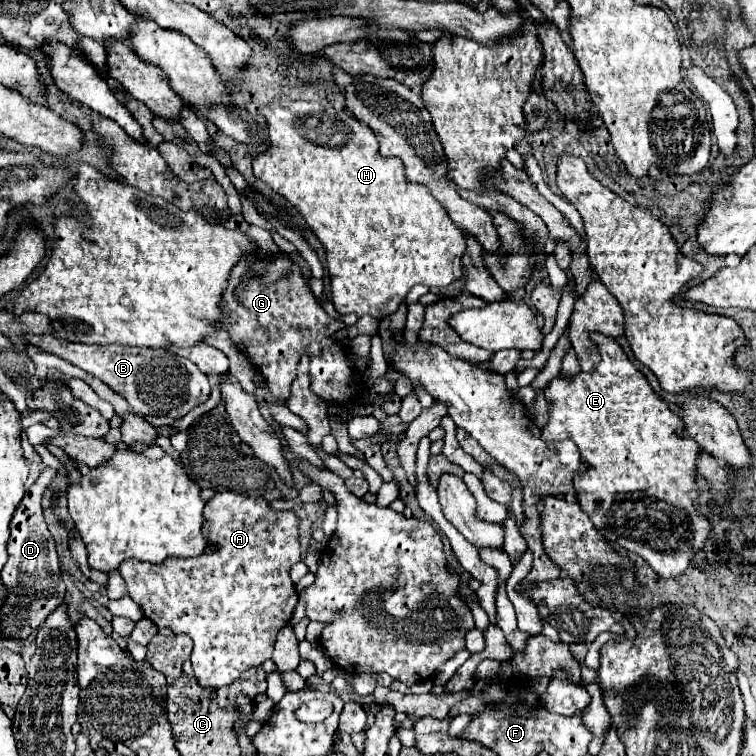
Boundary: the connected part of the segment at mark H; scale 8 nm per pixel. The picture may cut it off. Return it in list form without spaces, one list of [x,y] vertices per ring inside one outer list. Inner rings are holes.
[[[279,97],[259,107],[259,115],[267,121],[269,137],[267,151],[253,159],[253,173],[275,193],[283,195],[323,243],[331,279],[331,301],[337,313],[355,313],[359,317],[371,313],[379,321],[397,311],[413,285],[443,287],[463,277],[461,255],[465,251],[465,233],[453,225],[445,209],[441,209],[425,187],[405,183],[399,159],[381,159],[377,139],[369,127],[357,123],[345,111],[341,113],[315,101],[289,101],[287,105]]]

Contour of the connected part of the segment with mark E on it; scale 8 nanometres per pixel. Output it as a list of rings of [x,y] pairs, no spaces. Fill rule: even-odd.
[[[589,335],[593,345],[599,349],[601,363],[591,373],[577,373],[573,379],[557,375],[545,387],[545,399],[549,403],[549,421],[541,429],[543,441],[571,439],[585,463],[587,471],[573,475],[573,487],[581,509],[589,515],[597,531],[631,553],[643,557],[655,573],[663,579],[681,575],[691,557],[705,545],[711,529],[709,521],[697,513],[697,485],[695,485],[695,461],[699,445],[689,437],[681,437],[675,429],[683,429],[681,419],[653,393],[651,385],[641,371],[627,359],[615,339],[605,335]]]

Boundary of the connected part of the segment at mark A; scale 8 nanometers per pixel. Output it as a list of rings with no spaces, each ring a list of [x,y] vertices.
[[[215,493],[205,505],[203,535],[213,547],[197,557],[169,557],[161,563],[143,563],[137,559],[123,561],[117,571],[125,579],[129,597],[143,609],[159,629],[185,633],[193,639],[191,663],[195,679],[203,689],[219,689],[233,683],[251,667],[271,659],[275,637],[291,619],[299,601],[297,589],[289,577],[291,565],[301,559],[299,551],[299,517],[293,511],[275,511],[265,499],[225,499],[231,493]]]

